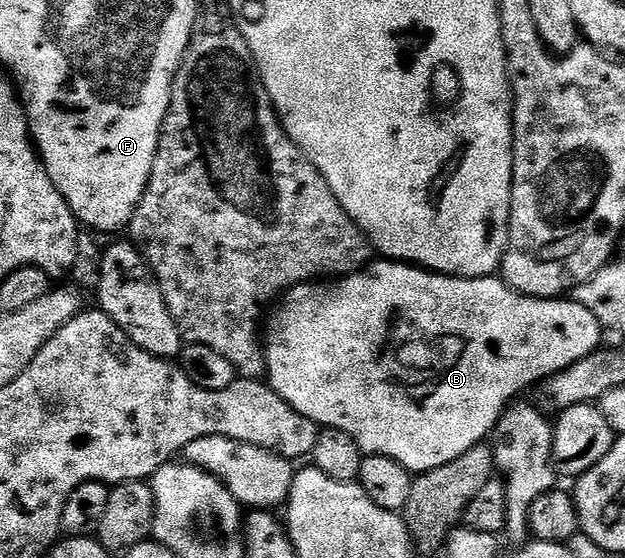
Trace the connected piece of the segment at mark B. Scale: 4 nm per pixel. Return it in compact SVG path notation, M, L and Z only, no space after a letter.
M374 260L354 274L338 276L333 280L302 282L281 295L278 304L278 311L269 315L270 323L268 318L264 326L264 353L270 389L275 390L296 412L317 422L319 427L348 432L348 436L352 436L352 440L360 444L363 455L379 454L395 458L405 470L415 475L428 472L432 468L440 468L440 464L448 464L456 460L456 456L464 456L468 448L485 443L491 437L494 426L506 411L506 407L521 395L518 394L521 390L528 389L533 382L545 383L553 374L567 370L569 366L584 360L603 345L604 327L598 323L592 312L588 312L588 308L584 308L584 304L562 296L527 298L498 276L456 278L452 274L436 274L433 270L423 270L421 266L409 262Z

